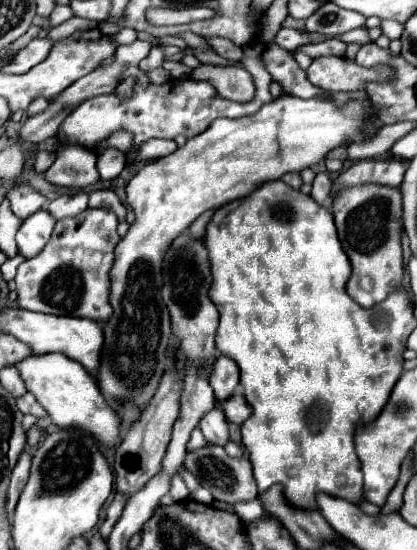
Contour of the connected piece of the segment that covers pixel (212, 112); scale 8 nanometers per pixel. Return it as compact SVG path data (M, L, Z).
M254 41L250 45L242 48L244 57L242 62L245 68L250 71L256 85L257 94L251 102L239 104L221 98L215 88L207 82L193 82L191 78L185 80L171 80L163 86L151 84L149 88L141 88L139 84L133 90L133 96L129 100L121 100L117 94L103 94L95 96L91 100L85 100L75 112L63 122L63 128L59 128L57 138L63 144L79 144L79 146L93 146L99 140L111 136L111 132L117 130L129 130L135 134L135 144L131 152L127 152L127 158L135 154L137 146L141 146L149 138L175 138L177 134L183 134L187 138L193 138L201 132L205 132L213 120L217 118L241 118L249 116L249 112L257 112L267 100L273 96L269 94L269 82L271 76L265 70L265 66L259 59L263 52L263 45L259 41Z

